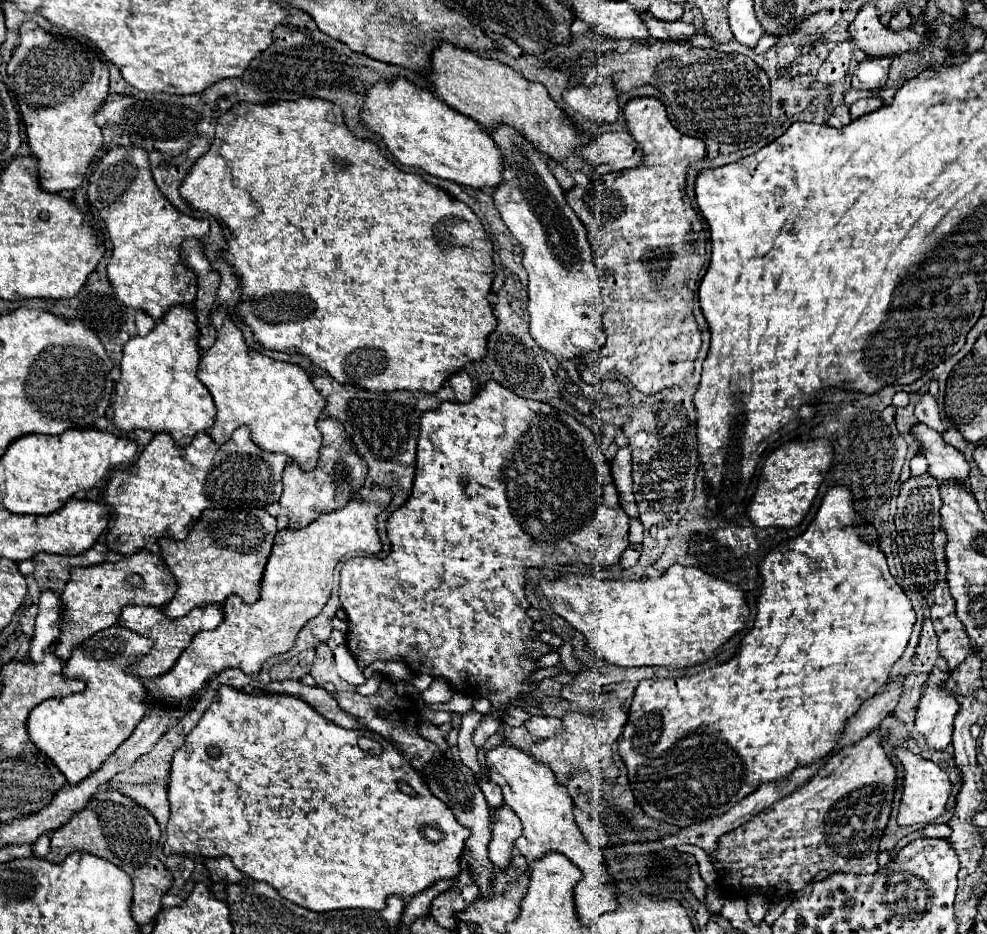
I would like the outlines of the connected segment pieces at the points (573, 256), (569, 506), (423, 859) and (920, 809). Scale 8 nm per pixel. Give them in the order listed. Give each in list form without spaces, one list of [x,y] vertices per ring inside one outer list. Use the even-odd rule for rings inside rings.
[[[499,126],[491,130],[491,136],[505,158],[503,182],[493,190],[493,200],[497,210],[501,212],[503,222],[523,246],[523,266],[529,274],[529,334],[539,348],[547,350],[559,360],[571,360],[589,352],[597,352],[605,344],[605,330],[601,324],[603,306],[599,300],[599,272],[593,264],[585,226],[567,206],[565,194],[547,168],[543,156],[517,130],[513,130],[511,126]]]
[[[487,382],[481,392],[469,404],[443,402],[437,410],[429,410],[421,416],[419,444],[417,444],[417,474],[409,500],[391,514],[387,520],[387,536],[391,540],[391,554],[384,559],[372,557],[355,557],[347,560],[341,570],[341,588],[339,600],[343,610],[347,612],[347,648],[357,660],[359,668],[365,670],[375,660],[395,660],[405,662],[413,674],[429,674],[433,678],[443,678],[451,684],[453,690],[471,696],[471,690],[487,696],[471,696],[471,698],[487,698],[491,702],[491,710],[499,710],[501,706],[517,704],[527,710],[531,716],[543,716],[543,710],[537,706],[523,704],[525,694],[537,688],[537,682],[531,682],[531,674],[537,670],[537,660],[551,652],[551,646],[539,640],[539,632],[533,630],[533,620],[527,616],[529,602],[525,600],[525,572],[527,568],[545,568],[565,560],[569,564],[591,564],[591,566],[613,566],[621,560],[621,554],[629,546],[629,516],[623,512],[619,504],[619,492],[615,488],[611,468],[601,448],[595,442],[593,432],[579,424],[567,412],[561,412],[549,404],[527,400],[511,390],[503,388],[497,382]]]
[[[221,686],[215,700],[211,702],[209,710],[203,714],[199,724],[187,734],[185,744],[175,752],[171,762],[171,776],[167,784],[169,804],[171,804],[171,818],[167,822],[167,842],[163,846],[165,856],[183,854],[183,856],[203,856],[203,858],[221,858],[229,856],[237,870],[247,874],[257,882],[265,882],[273,886],[283,898],[313,910],[313,912],[329,912],[329,910],[343,910],[343,908],[363,908],[363,910],[381,910],[385,908],[385,898],[391,894],[399,894],[403,898],[411,898],[437,880],[455,878],[459,868],[459,856],[463,852],[463,844],[469,838],[469,830],[461,826],[453,812],[435,798],[423,778],[411,768],[407,756],[399,750],[397,744],[391,740],[369,732],[367,736],[377,740],[383,746],[383,754],[373,756],[363,752],[357,746],[359,736],[365,736],[365,730],[345,730],[305,704],[299,698],[289,694],[243,694],[231,686]],[[209,746],[219,750],[219,756],[209,756]]]
[[[895,748],[895,756],[901,760],[905,768],[905,786],[903,786],[903,798],[901,798],[901,814],[897,816],[899,826],[925,826],[931,824],[931,820],[939,818],[947,810],[947,800],[951,796],[953,782],[945,770],[941,770],[935,762],[925,760],[921,756],[915,756],[913,752],[905,748]]]

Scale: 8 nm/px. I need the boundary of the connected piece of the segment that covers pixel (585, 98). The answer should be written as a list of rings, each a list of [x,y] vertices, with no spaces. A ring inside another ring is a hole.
[[[601,80],[593,86],[575,86],[565,90],[563,100],[577,110],[581,116],[601,124],[613,124],[619,118],[619,104],[617,104],[617,90],[613,80]]]

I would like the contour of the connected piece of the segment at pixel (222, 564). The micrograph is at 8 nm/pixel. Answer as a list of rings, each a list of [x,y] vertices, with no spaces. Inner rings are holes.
[[[263,508],[245,510],[205,510],[201,520],[185,540],[161,538],[161,556],[171,574],[179,580],[177,594],[165,606],[169,618],[181,618],[201,604],[223,604],[227,596],[237,594],[243,602],[259,600],[261,576],[271,544],[277,534],[277,520]]]

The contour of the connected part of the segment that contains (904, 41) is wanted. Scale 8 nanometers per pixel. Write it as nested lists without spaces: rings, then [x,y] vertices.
[[[865,4],[857,12],[855,20],[849,24],[849,34],[867,56],[899,56],[903,52],[915,52],[921,44],[929,44],[925,36],[919,36],[913,30],[893,32],[883,26],[873,4]]]

